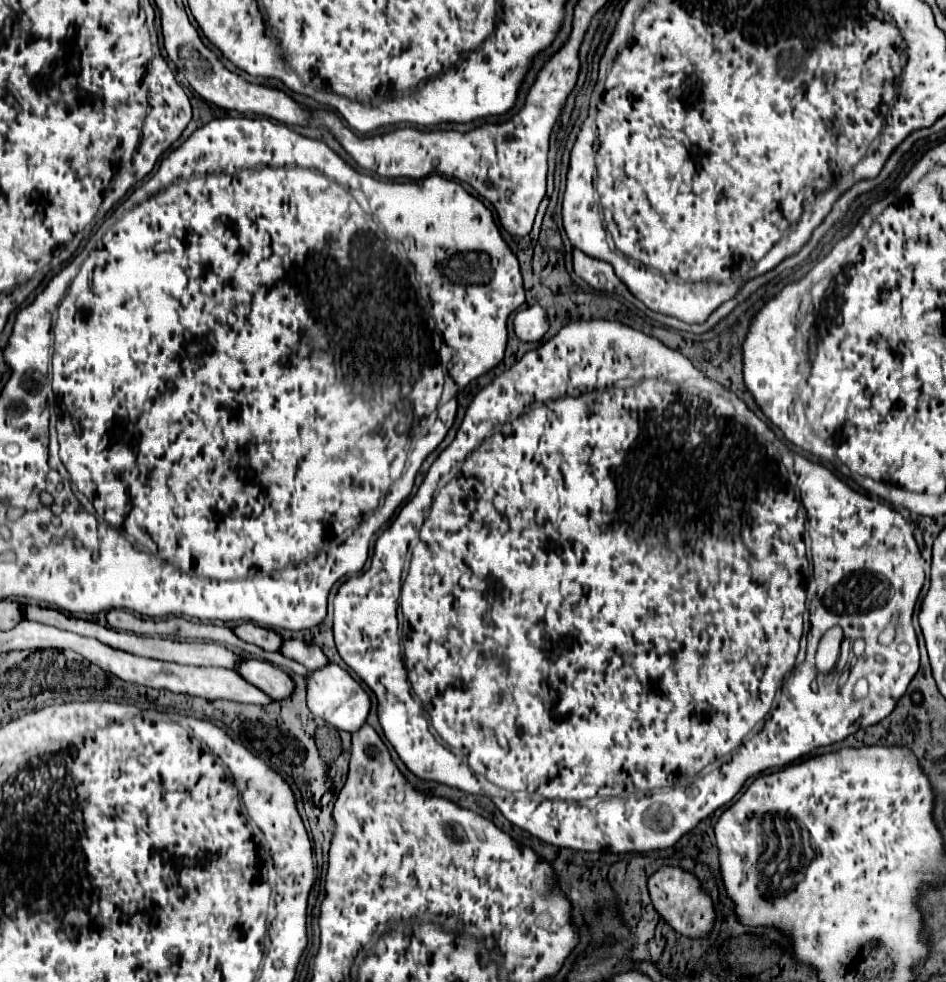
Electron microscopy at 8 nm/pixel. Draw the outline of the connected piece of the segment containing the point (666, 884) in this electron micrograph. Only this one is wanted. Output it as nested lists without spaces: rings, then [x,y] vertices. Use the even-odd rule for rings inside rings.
[[[662,867],[648,879],[648,889],[650,889],[650,897],[652,897],[652,903],[654,903],[656,911],[678,933],[682,933],[686,937],[704,937],[704,935],[710,933],[712,923],[716,919],[712,899],[700,887],[698,879],[692,873],[688,873],[680,867]]]

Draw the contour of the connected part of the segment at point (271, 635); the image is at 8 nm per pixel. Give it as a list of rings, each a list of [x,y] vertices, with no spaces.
[[[242,623],[238,627],[234,627],[234,633],[246,641],[246,643],[254,643],[266,651],[280,651],[282,647],[282,637],[274,631],[274,629],[268,629],[268,627],[260,627],[260,625],[254,625],[254,623]]]

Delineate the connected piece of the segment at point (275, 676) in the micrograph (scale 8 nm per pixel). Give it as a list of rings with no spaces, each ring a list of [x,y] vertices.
[[[246,659],[242,667],[238,669],[238,673],[276,701],[288,699],[296,687],[296,683],[286,671],[282,671],[280,667],[272,663],[258,661],[258,659]]]

